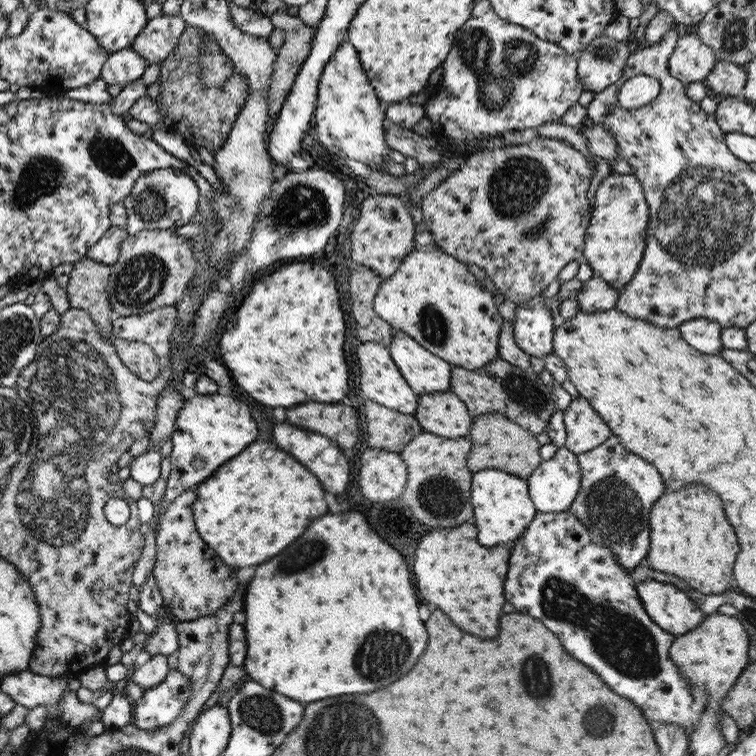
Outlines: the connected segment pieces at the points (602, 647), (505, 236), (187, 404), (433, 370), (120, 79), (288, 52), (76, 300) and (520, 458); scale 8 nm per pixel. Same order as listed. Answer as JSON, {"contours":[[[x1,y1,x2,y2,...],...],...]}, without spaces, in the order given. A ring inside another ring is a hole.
{"contours":[[[567,510,558,513,536,511,533,520,509,546,509,550,511,558,503,592,505,600,517,612,529,614,542,622,575,660,589,666,615,694,630,700,647,722,678,724,686,735,696,727,708,703,708,694,690,685,673,660,669,660,668,648,674,636,659,628,647,616,631,575,613,558,609,547,597,546,581,521]],[[539,137,523,144,511,144,501,148,482,149,466,156,458,168,430,190,420,202,421,220,432,236,432,242,445,254,451,255,459,262,475,264,485,271,488,287,497,291,504,299,510,300,516,306,521,306,530,298,542,293,553,278,557,277,561,268,573,260,579,261,582,256,584,234,590,219,589,205,587,204,587,188,595,172,595,163,587,160,564,140,556,138]],[[215,392,211,396,189,393,174,420,174,431,170,434,170,473,165,491,160,500,159,514,183,491,194,490,217,466,239,454,257,438,257,424,253,422,249,408,225,392]],[[393,331,387,347,403,380,416,395,448,390,451,365,446,360,441,360,438,356,431,354,426,348,419,346,410,336,399,331]],[[132,49,116,51,105,59,99,79,106,85,124,86,141,78,148,65]],[[274,11,271,12,271,15,268,16,273,28,279,28,283,30,285,34,285,40,281,48,279,48,278,55,275,56,273,62,273,67,271,67,271,79,270,85,268,86,267,93,267,122,266,122,266,136,265,140,268,138,268,134,272,129,272,124,275,122,277,116,279,116,279,110,287,97,287,93,291,88,291,85,295,81,297,72,299,72,301,65,307,56,309,55,312,35,314,29,312,26,306,25,299,17,292,17,287,15,283,11]],[[86,256,72,263,72,269,68,274,68,283,65,292,69,308,76,308,85,311,93,321,105,340,111,340,111,330,113,326,114,315,107,302,107,293,105,287,110,275,111,267,103,263,95,262]],[[488,412,474,417,468,430,471,448,466,456,466,467,471,473,479,469,497,469,507,474,526,479,533,469,542,461,534,434,527,432,501,413]]]}

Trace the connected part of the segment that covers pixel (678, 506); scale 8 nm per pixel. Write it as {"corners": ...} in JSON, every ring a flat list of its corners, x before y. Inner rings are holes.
{"corners":[[687,484,687,486,682,486,680,489,677,489,677,492,665,490,665,492,655,500,655,504,651,505,647,519,649,519,649,550,647,550,646,559,652,570,655,573,659,572,659,577,665,578,665,576,661,576,661,572,669,572,669,574,677,576,674,580,675,582,679,580,678,583,681,584,681,586,686,589,693,589,696,592,699,592,699,594,717,594,717,592,727,590,729,580,731,580,731,566,733,566,733,560,735,560,735,554,737,554,737,540,735,540,733,528,731,528,729,522,725,520,725,514,723,514,723,510,721,510,721,500,717,498,715,492,707,490,707,488,701,486,701,484]]}

